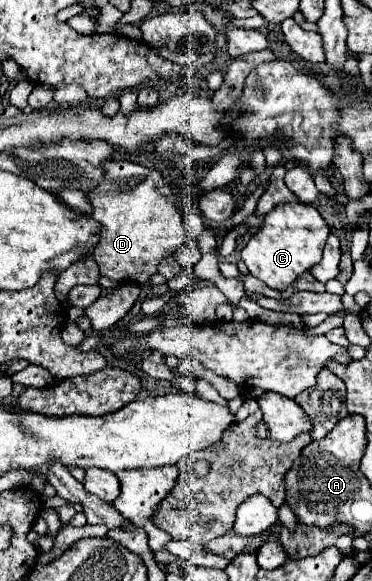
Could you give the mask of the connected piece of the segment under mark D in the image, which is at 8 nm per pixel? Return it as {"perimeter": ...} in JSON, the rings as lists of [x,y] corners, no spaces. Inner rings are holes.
{"perimeter":[[[104,161],[102,171],[102,181],[86,193],[92,205],[90,217],[100,223],[100,241],[94,247],[100,275],[116,283],[146,283],[160,261],[174,255],[184,243],[182,211],[176,207],[180,199],[158,171],[138,163]]]}

